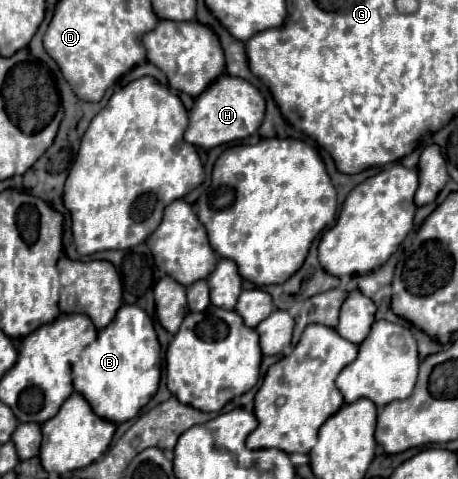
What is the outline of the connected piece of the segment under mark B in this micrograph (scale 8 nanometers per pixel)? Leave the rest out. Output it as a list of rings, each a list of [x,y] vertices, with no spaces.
[[[123,304],[113,322],[101,328],[95,342],[73,362],[73,388],[85,396],[97,416],[117,424],[137,416],[157,392],[159,378],[161,346],[151,318],[135,304]]]

